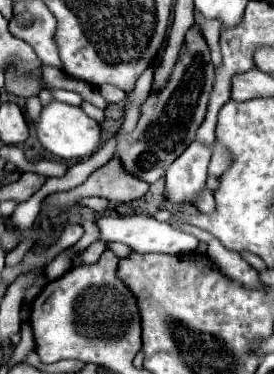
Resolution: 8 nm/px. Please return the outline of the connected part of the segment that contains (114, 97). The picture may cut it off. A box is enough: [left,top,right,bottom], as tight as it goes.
[100,85,126,103]

